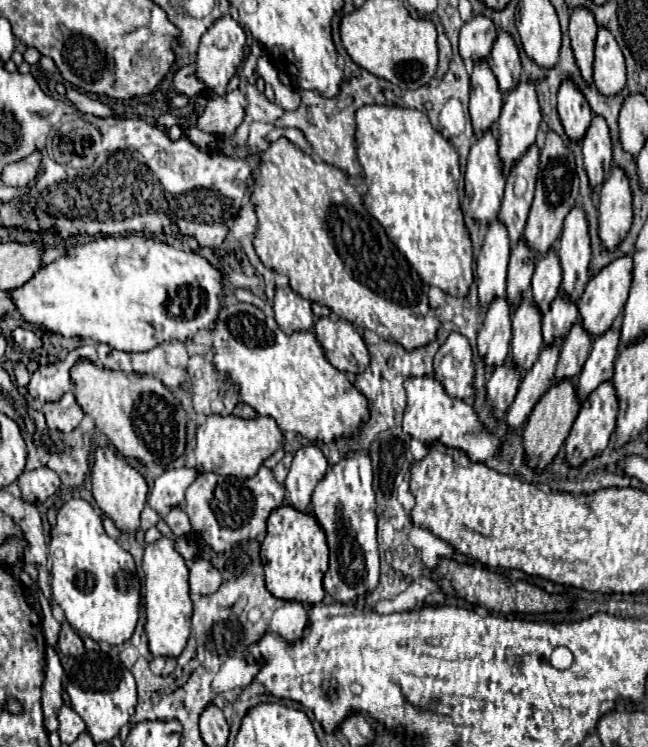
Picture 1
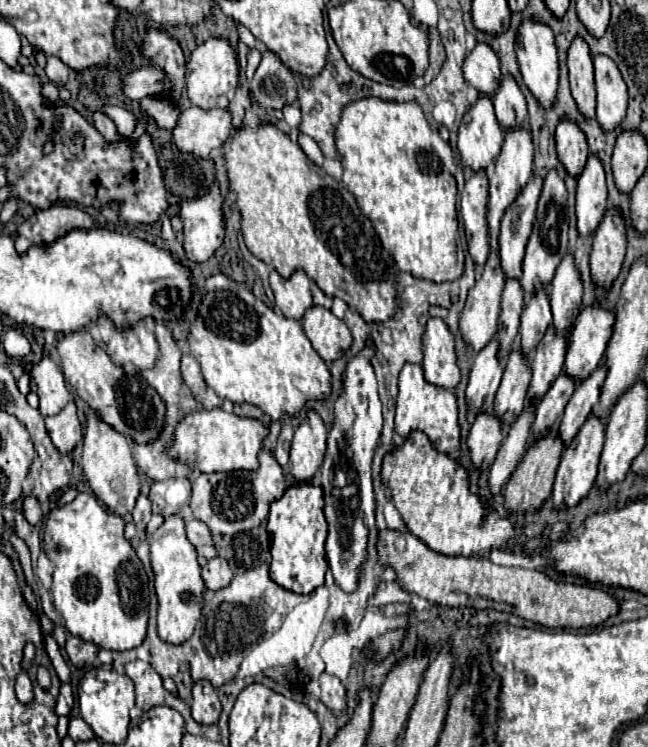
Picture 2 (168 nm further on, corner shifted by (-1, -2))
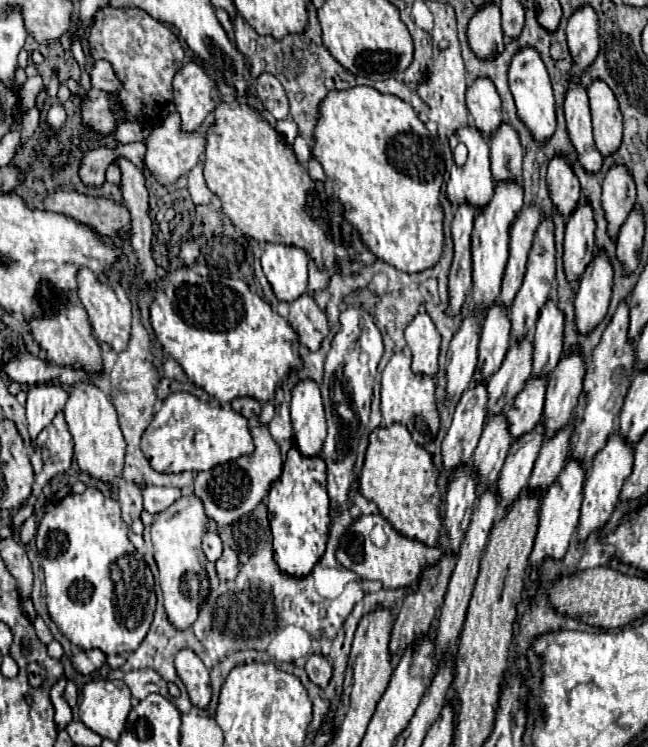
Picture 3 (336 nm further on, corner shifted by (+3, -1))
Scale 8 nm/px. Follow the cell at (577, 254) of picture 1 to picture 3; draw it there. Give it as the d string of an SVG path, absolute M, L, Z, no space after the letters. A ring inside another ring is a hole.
M549 298L543 306L537 330L533 338L533 374L549 376L549 372L557 366L557 360L563 352L563 330L565 316L555 298Z

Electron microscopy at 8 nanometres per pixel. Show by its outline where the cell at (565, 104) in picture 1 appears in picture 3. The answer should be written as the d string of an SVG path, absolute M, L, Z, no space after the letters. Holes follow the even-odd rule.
M555 154L549 160L547 184L549 184L553 204L559 208L563 216L569 216L579 202L581 188L579 188L579 180L565 154Z

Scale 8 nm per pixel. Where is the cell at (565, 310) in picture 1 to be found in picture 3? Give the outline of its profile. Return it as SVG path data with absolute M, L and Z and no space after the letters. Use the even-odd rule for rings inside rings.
M531 376L525 382L523 390L515 396L515 400L507 412L513 438L523 436L541 420L543 404L545 404L545 390L547 390L547 378Z

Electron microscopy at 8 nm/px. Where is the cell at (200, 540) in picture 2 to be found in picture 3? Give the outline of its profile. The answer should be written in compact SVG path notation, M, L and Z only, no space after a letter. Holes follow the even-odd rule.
M205 532L205 536L203 536L203 552L205 552L205 556L207 556L207 560L211 560L211 562L215 562L219 556L221 556L221 550L223 550L223 544L221 544L221 538L219 538L219 534L215 534L215 532Z

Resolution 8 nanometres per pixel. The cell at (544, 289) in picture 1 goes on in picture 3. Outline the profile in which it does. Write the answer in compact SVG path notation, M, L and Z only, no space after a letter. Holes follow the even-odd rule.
M521 338L509 348L501 368L487 380L489 414L501 412L501 408L511 404L511 400L521 392L525 380L531 376L531 364L533 342L529 338Z

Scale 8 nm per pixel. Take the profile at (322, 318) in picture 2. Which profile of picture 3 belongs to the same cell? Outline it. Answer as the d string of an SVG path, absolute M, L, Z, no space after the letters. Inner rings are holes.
M303 294L289 304L289 324L299 334L299 342L309 350L319 350L323 338L329 334L329 320L317 302Z

